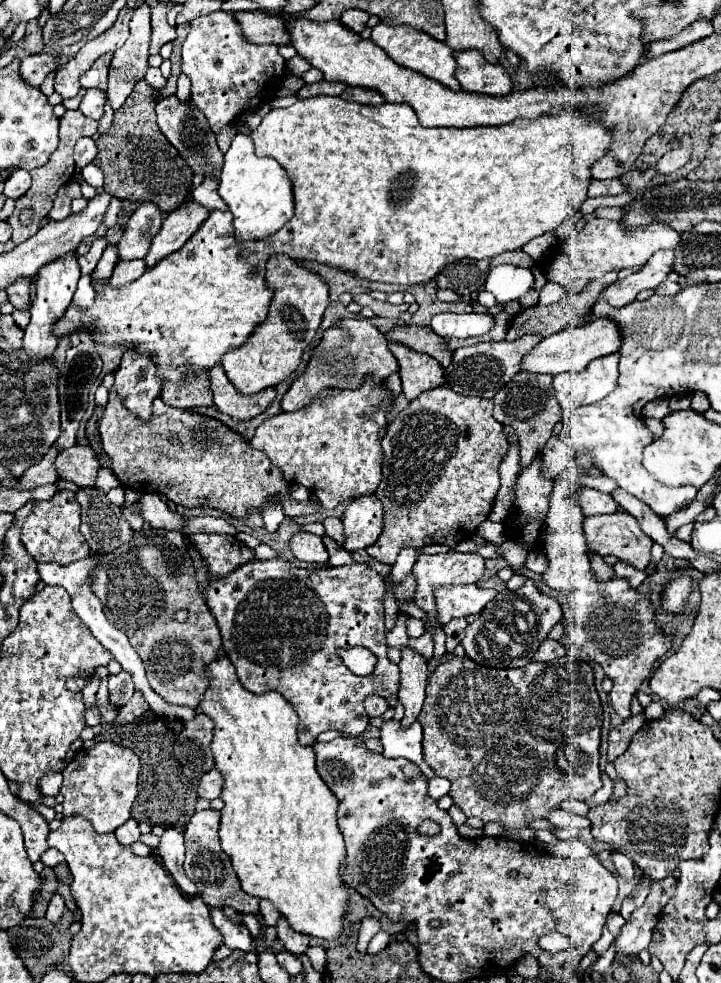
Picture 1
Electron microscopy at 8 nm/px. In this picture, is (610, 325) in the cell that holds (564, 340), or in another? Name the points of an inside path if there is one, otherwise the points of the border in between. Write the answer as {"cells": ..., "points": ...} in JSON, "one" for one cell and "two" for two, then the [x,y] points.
{"cells":"one","points":[[599,333]]}

